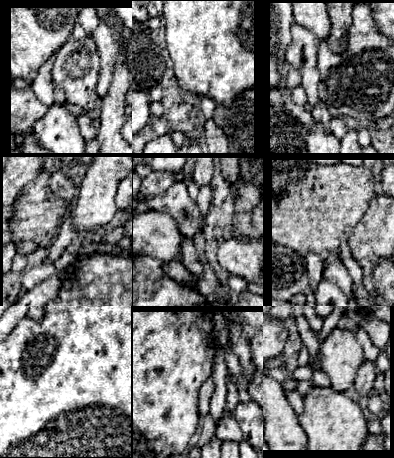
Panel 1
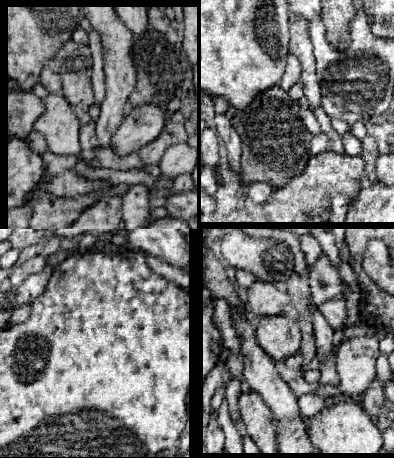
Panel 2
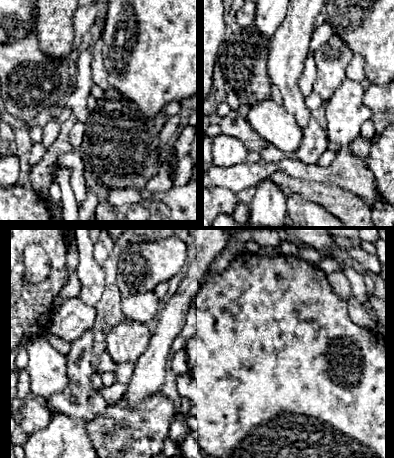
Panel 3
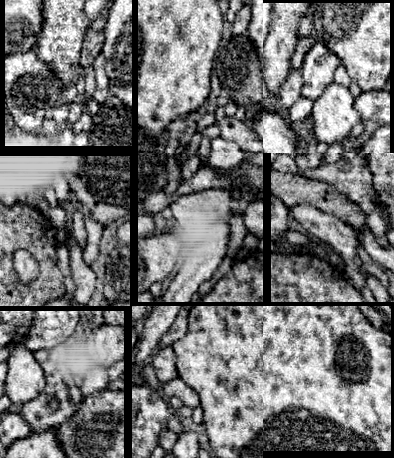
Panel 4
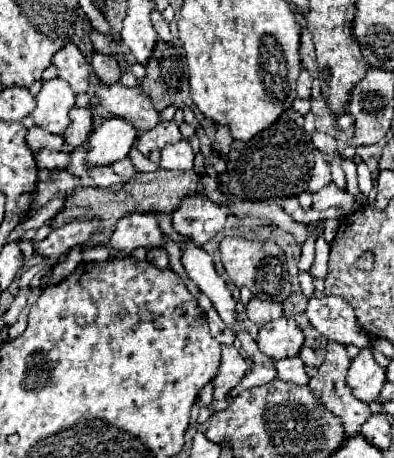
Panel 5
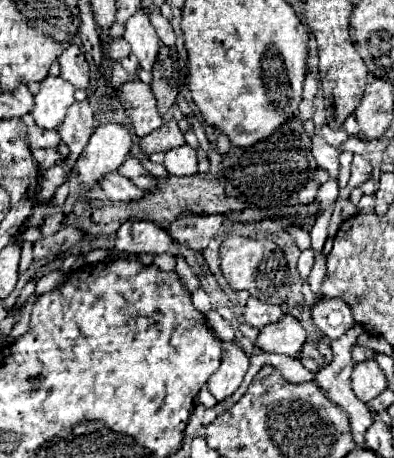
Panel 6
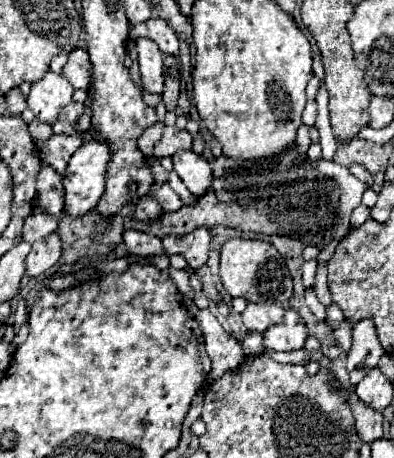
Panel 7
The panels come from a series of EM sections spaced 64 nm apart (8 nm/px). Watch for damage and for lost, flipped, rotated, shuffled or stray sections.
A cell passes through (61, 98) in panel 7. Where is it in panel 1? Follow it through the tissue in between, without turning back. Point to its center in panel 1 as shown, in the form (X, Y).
(58, 131)

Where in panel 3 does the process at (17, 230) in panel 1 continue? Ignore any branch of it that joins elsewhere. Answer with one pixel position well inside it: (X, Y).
(352, 211)

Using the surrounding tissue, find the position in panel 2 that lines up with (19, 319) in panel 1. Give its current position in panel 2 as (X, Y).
(12, 319)

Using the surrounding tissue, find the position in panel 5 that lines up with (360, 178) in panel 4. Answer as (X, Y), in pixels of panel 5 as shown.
(41, 182)

